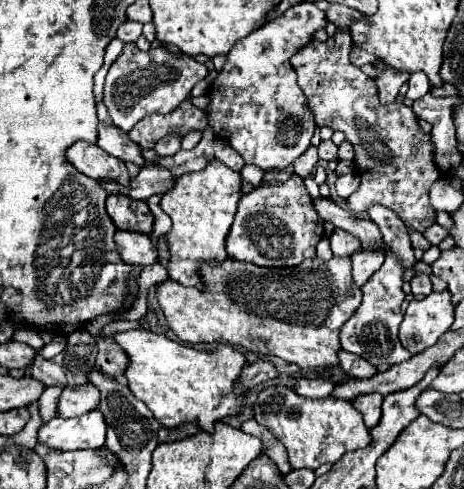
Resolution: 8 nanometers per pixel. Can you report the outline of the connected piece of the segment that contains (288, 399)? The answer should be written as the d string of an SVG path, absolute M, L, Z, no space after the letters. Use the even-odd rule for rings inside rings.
M269 385L267 389L263 389L257 397L257 405L255 405L255 421L265 425L275 439L279 439L289 453L289 463L293 469L317 469L323 463L337 463L337 459L341 459L347 451L355 451L361 447L367 447L371 443L371 433L363 423L363 417L359 411L355 411L355 407L351 403L341 403L333 397L325 397L325 399L305 399L297 393L293 393L291 389L283 387L283 385Z

